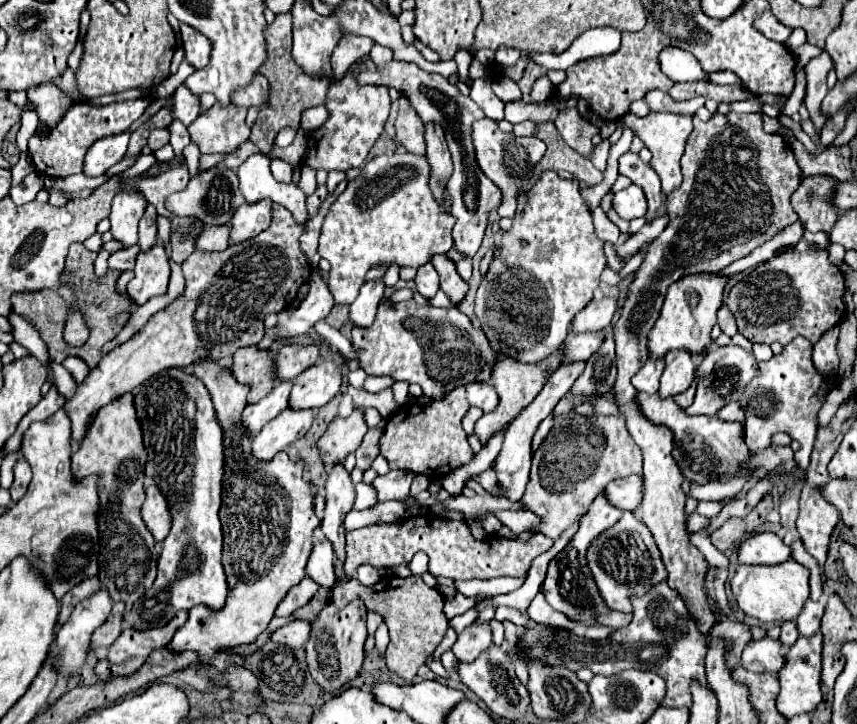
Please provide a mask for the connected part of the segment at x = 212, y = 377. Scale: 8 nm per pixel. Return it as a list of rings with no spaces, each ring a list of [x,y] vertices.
[[[212,358],[198,360],[192,366],[192,374],[204,382],[208,388],[216,418],[224,432],[224,482],[222,482],[222,508],[220,520],[224,528],[224,568],[228,572],[230,594],[220,610],[210,610],[208,606],[194,606],[190,610],[188,622],[176,630],[168,648],[176,652],[194,650],[200,654],[200,664],[210,662],[210,656],[218,648],[234,648],[238,644],[252,644],[264,632],[268,622],[274,616],[278,602],[288,594],[292,586],[296,586],[306,576],[306,562],[312,552],[312,532],[320,526],[320,520],[314,514],[314,486],[310,480],[304,478],[306,462],[298,460],[292,462],[288,452],[278,452],[270,462],[258,460],[252,456],[252,438],[246,434],[242,426],[242,410],[246,408],[248,386],[240,384],[230,368],[220,366]]]

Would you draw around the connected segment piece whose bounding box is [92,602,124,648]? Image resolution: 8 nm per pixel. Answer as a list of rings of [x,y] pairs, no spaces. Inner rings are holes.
[[[116,602],[110,616],[106,618],[106,622],[94,632],[92,648],[110,646],[120,636],[120,632],[122,632],[122,616],[124,616],[124,604]]]

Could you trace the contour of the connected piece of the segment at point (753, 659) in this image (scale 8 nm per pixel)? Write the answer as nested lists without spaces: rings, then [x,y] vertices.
[[[762,638],[756,642],[750,642],[748,648],[744,648],[742,656],[742,666],[748,668],[750,672],[772,672],[778,674],[780,668],[786,664],[784,660],[784,650],[778,640]]]

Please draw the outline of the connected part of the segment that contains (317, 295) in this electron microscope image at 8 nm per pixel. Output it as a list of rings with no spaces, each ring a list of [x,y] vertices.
[[[314,272],[310,278],[310,292],[302,300],[302,306],[298,306],[294,312],[280,312],[278,320],[278,336],[276,338],[292,338],[298,334],[306,334],[314,330],[314,324],[318,320],[324,320],[334,306],[332,292],[328,290],[328,284]]]

